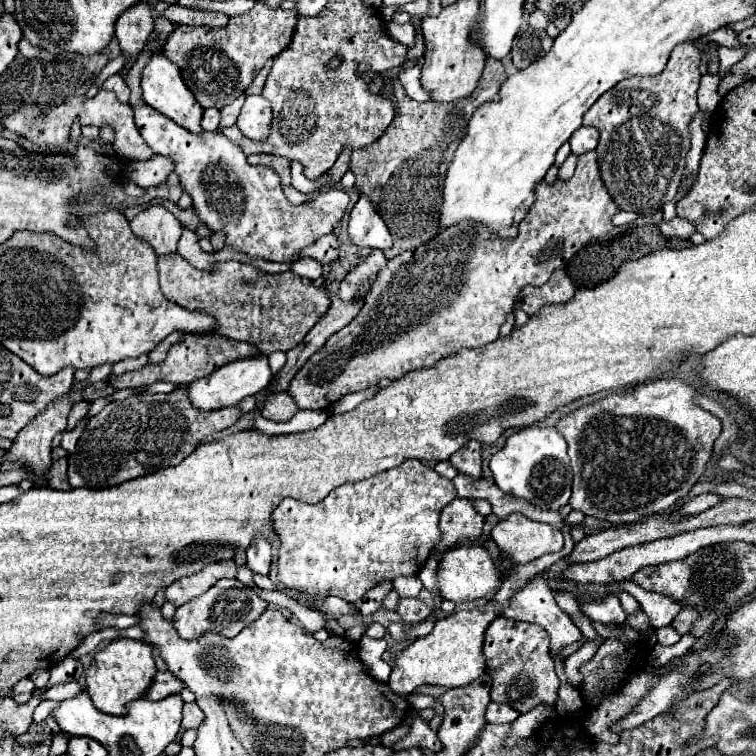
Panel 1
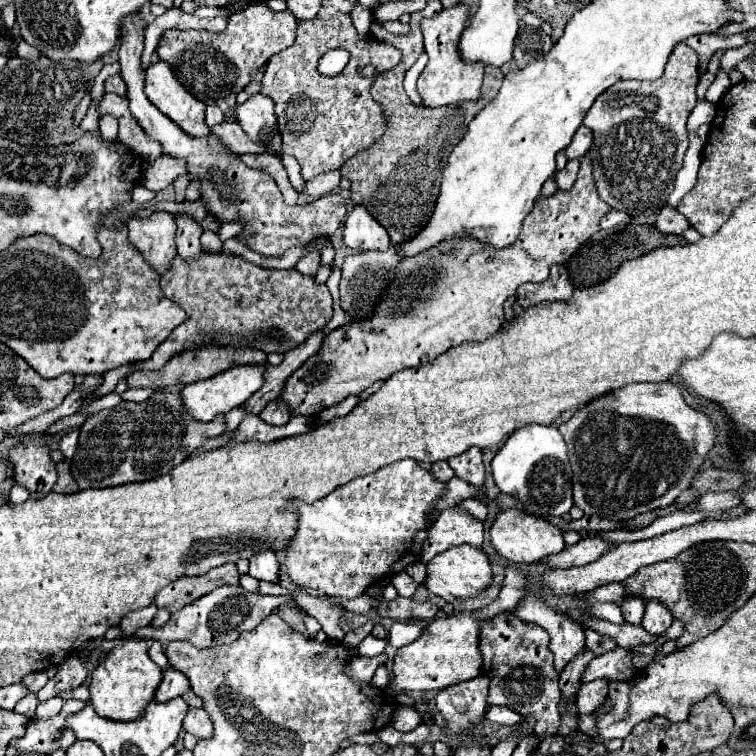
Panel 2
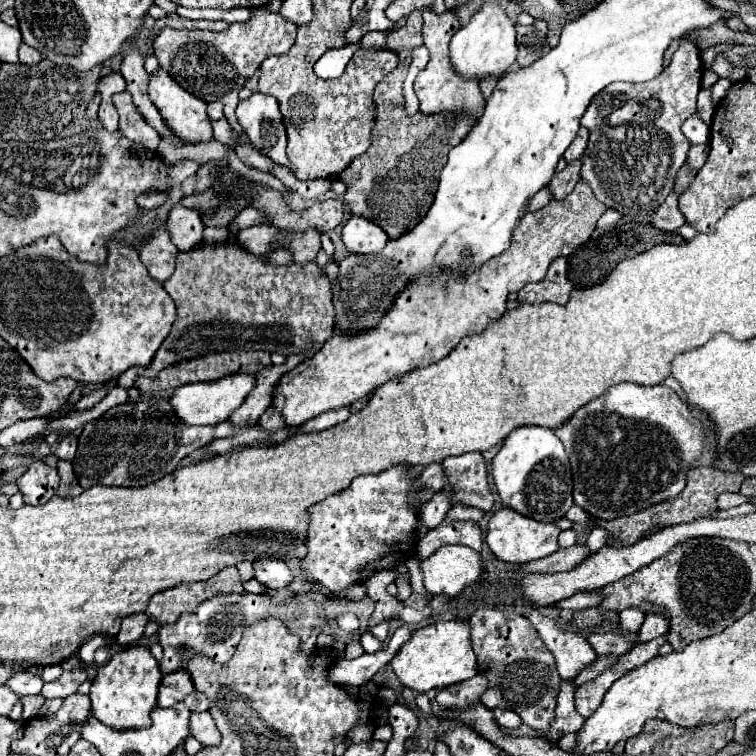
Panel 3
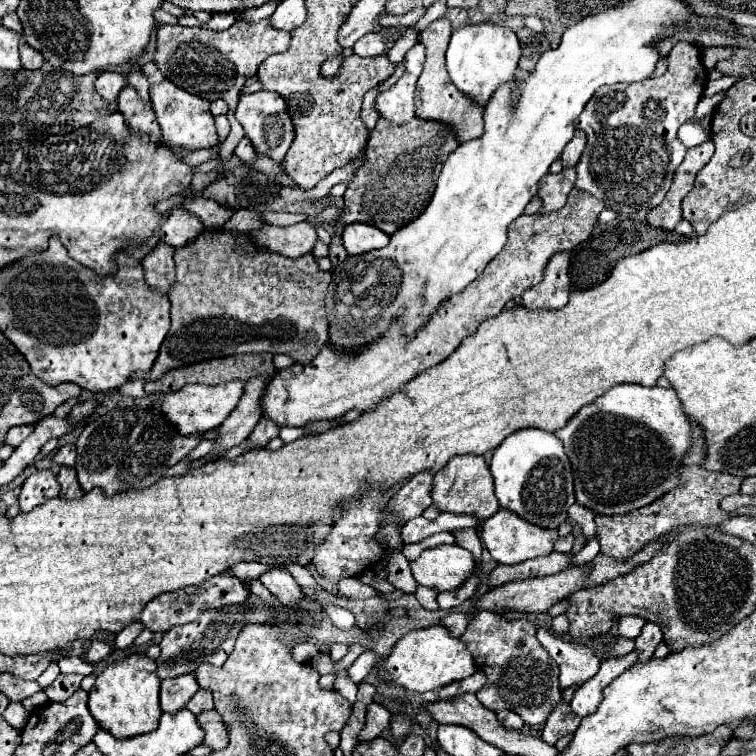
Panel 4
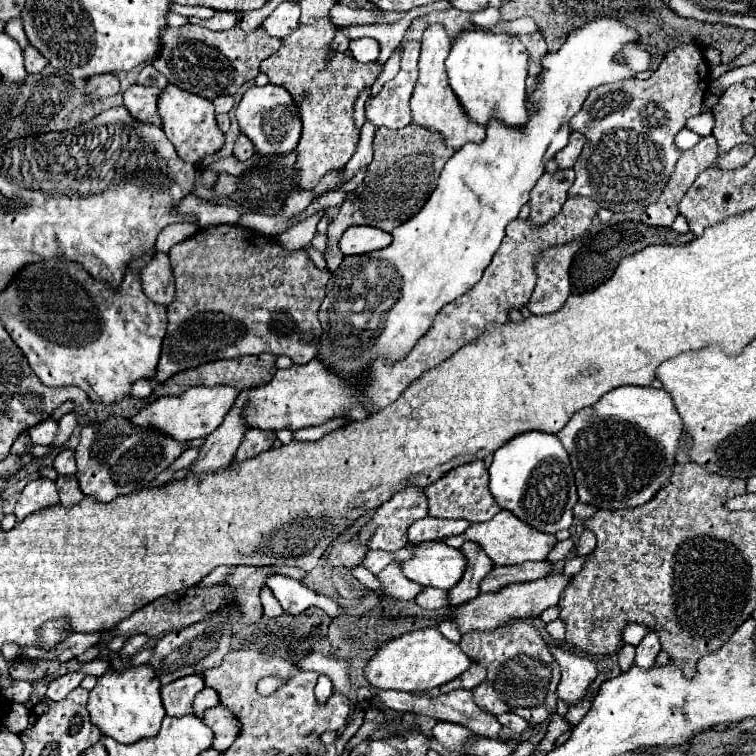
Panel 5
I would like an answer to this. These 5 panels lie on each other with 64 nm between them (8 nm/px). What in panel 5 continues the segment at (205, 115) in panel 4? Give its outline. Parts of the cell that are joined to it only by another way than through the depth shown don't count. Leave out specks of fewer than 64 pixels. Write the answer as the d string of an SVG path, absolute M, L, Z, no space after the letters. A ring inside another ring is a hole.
M168 84L158 98L158 112L162 116L162 130L166 132L168 140L174 144L178 156L184 162L198 164L206 156L216 154L224 146L224 132L220 132L216 124L210 100L204 100L202 96L192 96L192 92L184 92Z

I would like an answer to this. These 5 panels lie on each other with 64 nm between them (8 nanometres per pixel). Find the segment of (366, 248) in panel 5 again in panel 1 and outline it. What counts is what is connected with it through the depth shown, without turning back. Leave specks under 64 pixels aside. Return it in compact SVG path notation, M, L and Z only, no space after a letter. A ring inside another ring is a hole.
M360 196L360 200L350 212L348 238L356 246L380 248L380 250L392 248L392 236L380 214L376 214L368 196Z

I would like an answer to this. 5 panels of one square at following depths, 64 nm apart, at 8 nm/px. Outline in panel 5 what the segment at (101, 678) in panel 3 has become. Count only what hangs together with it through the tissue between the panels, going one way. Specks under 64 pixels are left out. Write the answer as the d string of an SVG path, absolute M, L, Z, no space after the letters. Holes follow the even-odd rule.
M148 666L130 668L126 672L108 670L90 690L88 712L92 724L96 724L104 736L110 736L122 744L134 744L136 740L158 736L166 712L160 698L160 682L156 680L154 670Z

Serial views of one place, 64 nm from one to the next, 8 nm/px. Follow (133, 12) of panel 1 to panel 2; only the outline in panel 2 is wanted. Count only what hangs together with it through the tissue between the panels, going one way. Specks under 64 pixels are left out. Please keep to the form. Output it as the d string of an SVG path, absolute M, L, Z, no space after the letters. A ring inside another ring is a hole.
M134 14L124 22L122 44L120 44L120 66L122 66L120 76L128 86L126 96L130 100L130 112L146 130L146 134L156 142L160 142L164 152L188 162L190 178L200 176L202 200L216 218L220 218L222 222L232 222L236 218L242 218L246 222L244 230L236 236L240 242L244 242L248 248L264 256L282 256L292 246L304 246L316 236L328 236L336 232L336 228L344 220L344 196L332 192L306 206L286 206L270 174L248 168L240 160L240 156L226 154L226 146L214 134L206 138L190 138L168 116L158 112L156 106L144 94L144 70L140 66L142 48L144 48L144 22L140 14Z

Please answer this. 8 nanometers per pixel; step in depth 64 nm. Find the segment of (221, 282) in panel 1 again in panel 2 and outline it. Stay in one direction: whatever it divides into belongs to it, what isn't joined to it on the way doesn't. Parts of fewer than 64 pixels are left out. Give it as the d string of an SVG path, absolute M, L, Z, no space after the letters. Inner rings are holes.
M202 252L200 260L182 260L174 258L172 268L160 278L162 292L176 302L186 312L186 322L176 326L170 336L156 348L150 360L136 364L132 370L160 370L172 356L200 346L232 346L232 348L258 348L266 354L278 352L286 354L288 350L300 346L308 340L310 334L320 332L332 318L332 296L326 284L318 284L314 278L300 274L296 268L290 270L270 270L246 262L242 256L226 256L224 252Z

